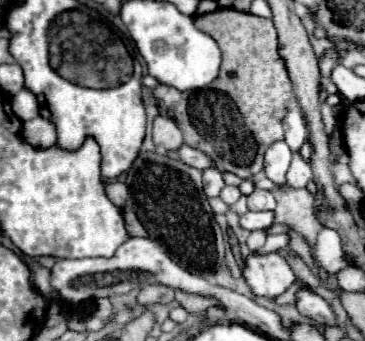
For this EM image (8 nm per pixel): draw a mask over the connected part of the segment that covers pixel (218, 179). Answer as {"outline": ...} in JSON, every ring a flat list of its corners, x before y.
{"outline":[[212,166,212,168,206,168,202,172,202,178,204,178,204,192,208,198,214,198,214,196,220,196,222,188,226,186,226,182,222,180,222,172]]}

